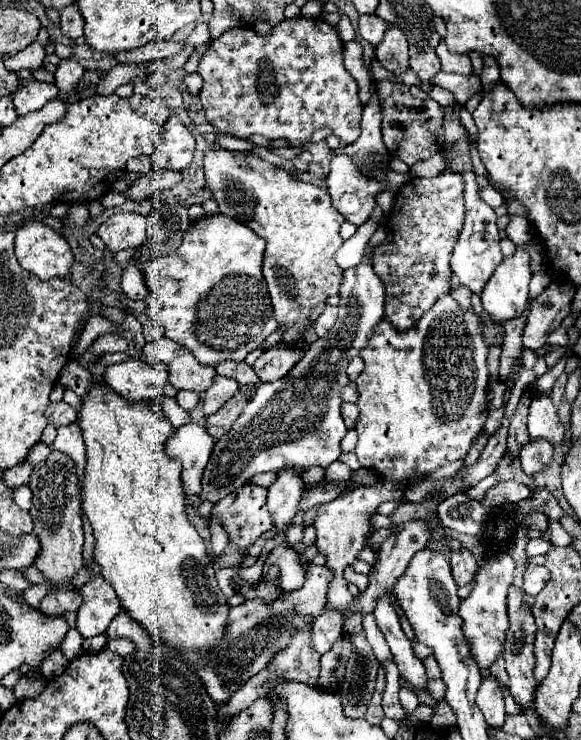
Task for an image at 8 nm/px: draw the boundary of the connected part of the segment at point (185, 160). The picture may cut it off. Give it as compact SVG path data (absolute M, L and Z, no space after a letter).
M171 115L165 123L165 135L155 155L159 155L161 165L153 165L153 169L171 169L181 171L181 165L189 165L195 153L195 139L189 129Z

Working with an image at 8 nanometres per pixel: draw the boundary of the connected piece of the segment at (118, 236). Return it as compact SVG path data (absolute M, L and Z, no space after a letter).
M115 213L99 225L97 235L113 253L121 249L139 247L147 239L147 219L139 213Z

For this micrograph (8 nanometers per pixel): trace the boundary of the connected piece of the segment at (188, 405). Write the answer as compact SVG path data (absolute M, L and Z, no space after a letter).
M177 391L177 403L185 409L185 411L191 411L197 401L199 401L199 393L193 393L193 391Z

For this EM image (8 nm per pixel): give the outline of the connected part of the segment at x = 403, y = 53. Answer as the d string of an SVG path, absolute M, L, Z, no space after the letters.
M389 25L383 41L375 49L375 57L379 59L379 63L385 69L389 69L393 73L403 73L403 71L407 71L407 65L409 65L407 53L409 53L409 45L407 45L403 31L395 25Z

